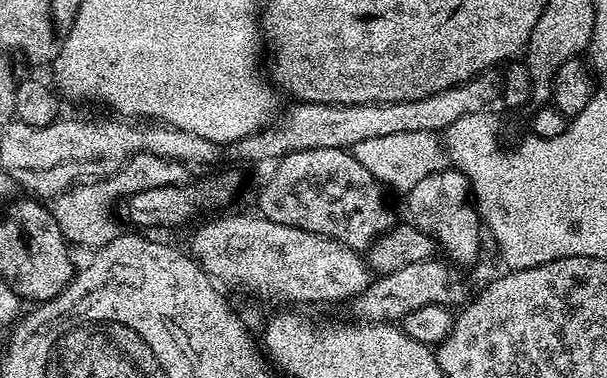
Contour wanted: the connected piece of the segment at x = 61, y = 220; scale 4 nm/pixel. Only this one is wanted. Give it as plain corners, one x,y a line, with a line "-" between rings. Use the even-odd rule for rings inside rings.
138,154
128,160
118,172
107,178
72,186
64,194
58,195
53,202
53,213
63,237
76,247
77,245
95,246
94,248
108,246
121,233
116,211
115,214
111,211
115,201
117,206
120,200
125,200
130,194
145,192
145,188
176,186
179,182
187,182
189,178
187,170
188,167
182,162
171,162
168,158
158,158
152,154

